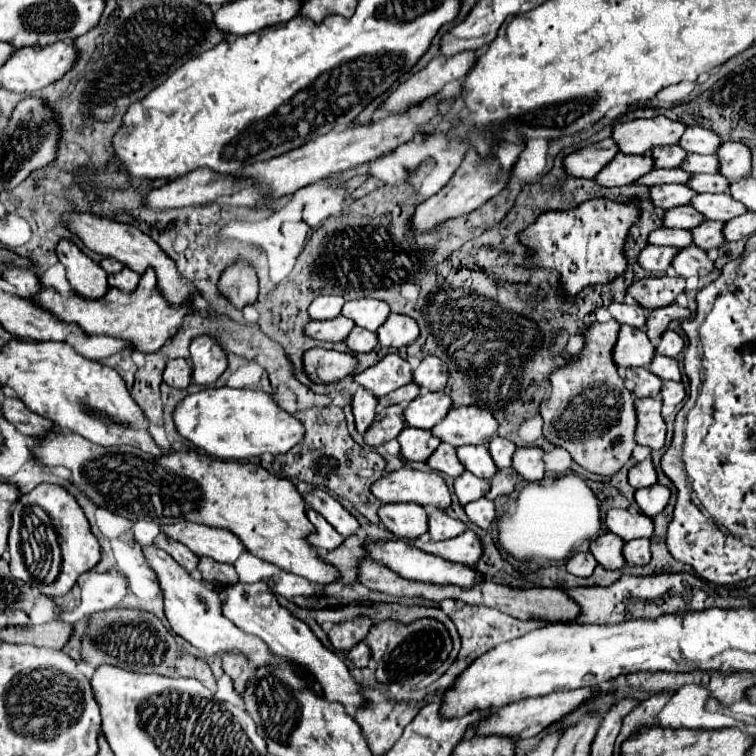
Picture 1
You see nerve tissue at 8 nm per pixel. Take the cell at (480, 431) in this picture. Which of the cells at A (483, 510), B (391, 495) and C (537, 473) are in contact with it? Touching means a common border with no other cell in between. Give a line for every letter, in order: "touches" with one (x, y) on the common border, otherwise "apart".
A: apart
B: apart
C: apart

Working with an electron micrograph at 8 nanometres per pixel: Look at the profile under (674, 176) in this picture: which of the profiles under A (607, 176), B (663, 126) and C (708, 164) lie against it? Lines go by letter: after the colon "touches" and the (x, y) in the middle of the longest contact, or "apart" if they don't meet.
A: touches (643, 174)
B: apart
C: touches (684, 170)

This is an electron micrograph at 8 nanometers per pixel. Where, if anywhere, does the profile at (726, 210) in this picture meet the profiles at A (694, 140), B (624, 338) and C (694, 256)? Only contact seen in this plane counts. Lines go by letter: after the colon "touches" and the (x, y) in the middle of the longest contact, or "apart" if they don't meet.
A: apart
B: apart
C: apart

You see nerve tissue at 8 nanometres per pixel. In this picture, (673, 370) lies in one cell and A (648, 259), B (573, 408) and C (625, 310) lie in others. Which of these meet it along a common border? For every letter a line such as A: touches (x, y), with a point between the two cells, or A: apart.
A: apart
B: apart
C: apart

